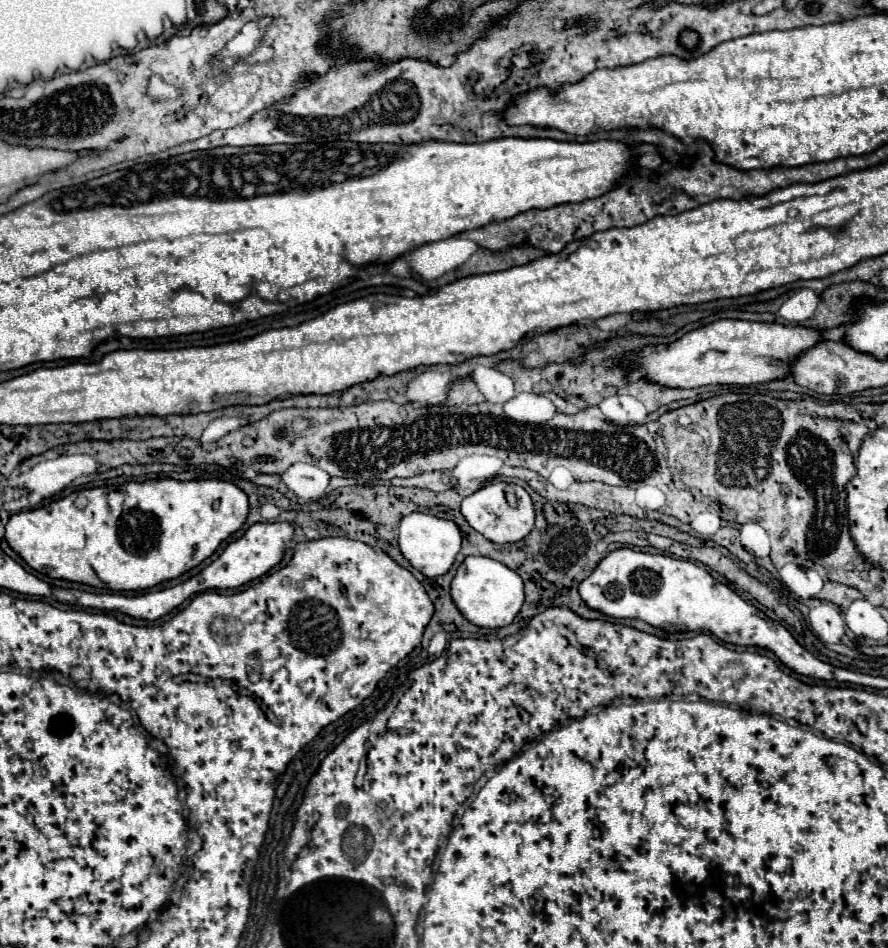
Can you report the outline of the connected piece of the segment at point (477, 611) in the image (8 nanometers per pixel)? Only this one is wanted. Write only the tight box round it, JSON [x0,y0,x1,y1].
[451,556,525,628]

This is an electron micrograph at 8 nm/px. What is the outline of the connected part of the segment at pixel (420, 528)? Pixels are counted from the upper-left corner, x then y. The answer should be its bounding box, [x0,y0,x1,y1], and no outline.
[397,512,463,578]

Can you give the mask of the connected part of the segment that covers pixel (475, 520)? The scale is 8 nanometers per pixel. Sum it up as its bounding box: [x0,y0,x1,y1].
[461,484,535,544]

